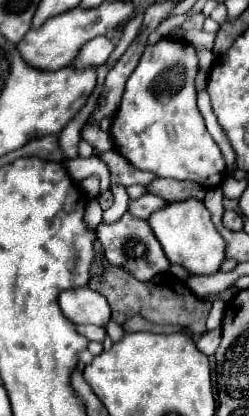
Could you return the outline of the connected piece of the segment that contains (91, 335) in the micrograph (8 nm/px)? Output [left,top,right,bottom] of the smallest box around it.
[75,325,105,341]

